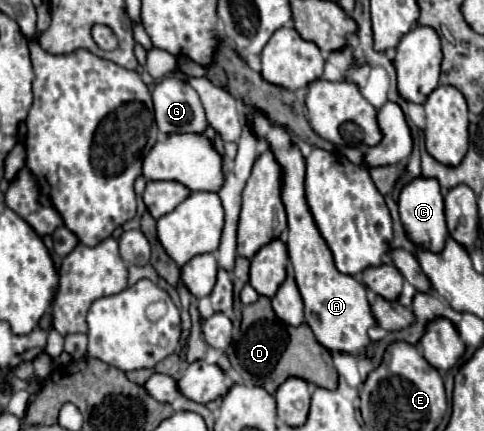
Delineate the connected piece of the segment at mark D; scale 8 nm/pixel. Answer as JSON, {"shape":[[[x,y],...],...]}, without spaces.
{"shape":[[[260,296],[258,302],[248,304],[242,308],[242,338],[232,342],[226,350],[226,356],[230,358],[232,366],[242,372],[246,370],[244,378],[248,378],[252,384],[264,386],[270,394],[276,392],[276,388],[290,376],[302,378],[306,382],[314,382],[316,386],[324,388],[336,388],[338,372],[332,364],[332,354],[326,350],[318,340],[314,338],[312,330],[302,324],[300,328],[284,324],[272,310],[270,298]]]}

